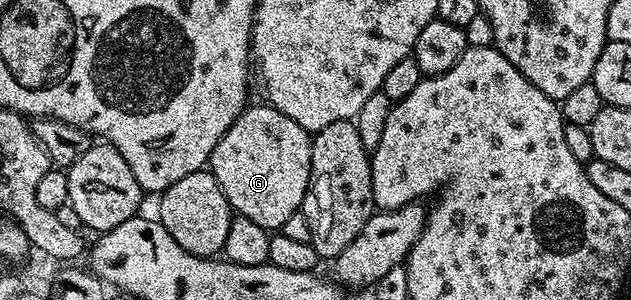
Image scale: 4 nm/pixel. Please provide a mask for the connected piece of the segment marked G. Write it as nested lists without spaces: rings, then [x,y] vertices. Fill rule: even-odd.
[[[267,103],[252,107],[245,107],[214,146],[210,171],[235,215],[250,218],[250,222],[269,230],[280,230],[286,218],[303,209],[310,182],[312,136],[294,118],[286,118]]]

